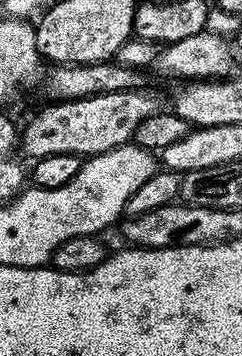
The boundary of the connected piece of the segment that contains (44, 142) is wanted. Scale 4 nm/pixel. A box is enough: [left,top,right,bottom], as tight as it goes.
[18,89,161,161]

